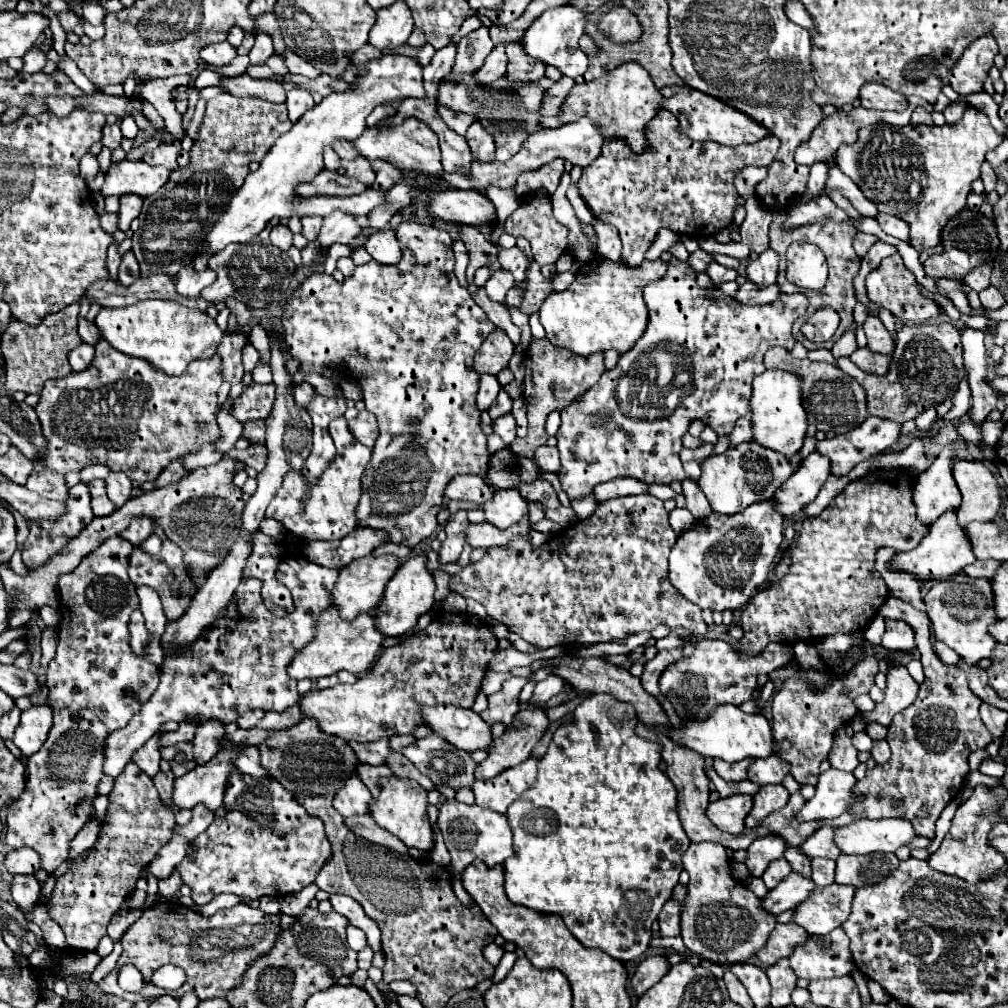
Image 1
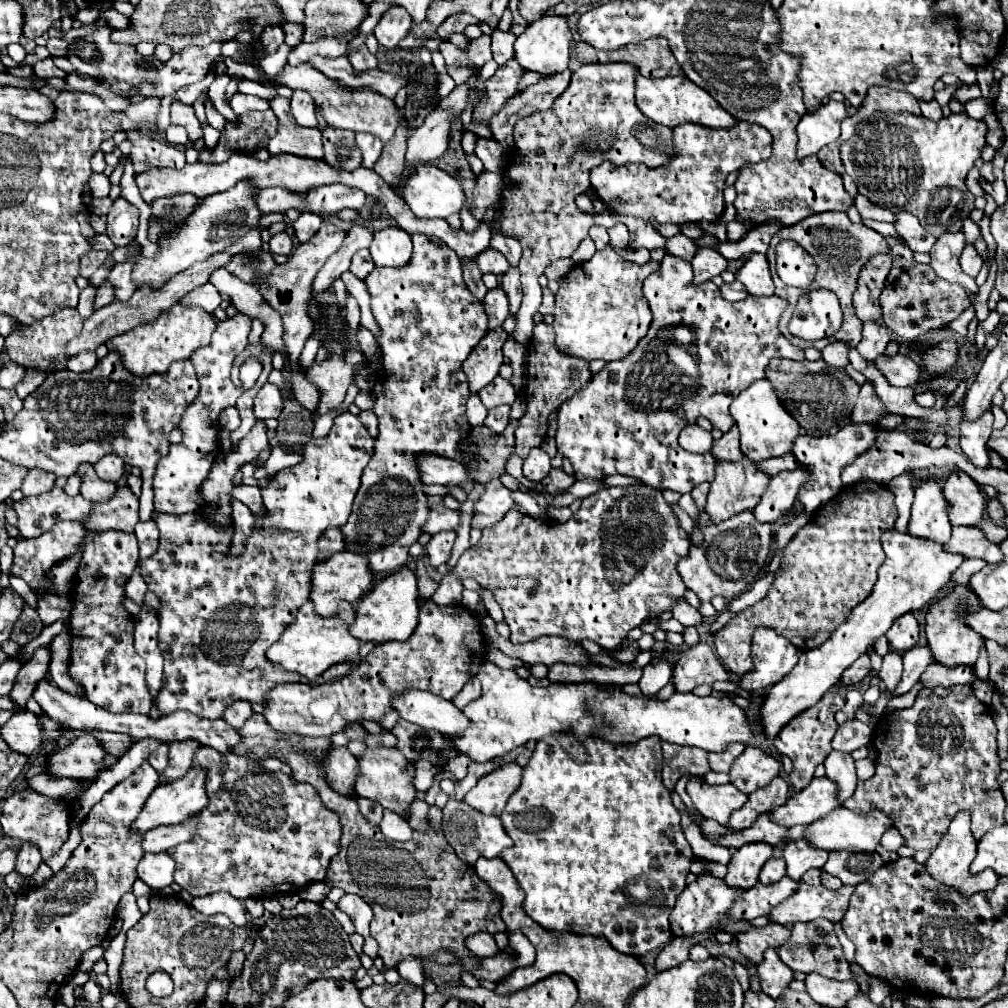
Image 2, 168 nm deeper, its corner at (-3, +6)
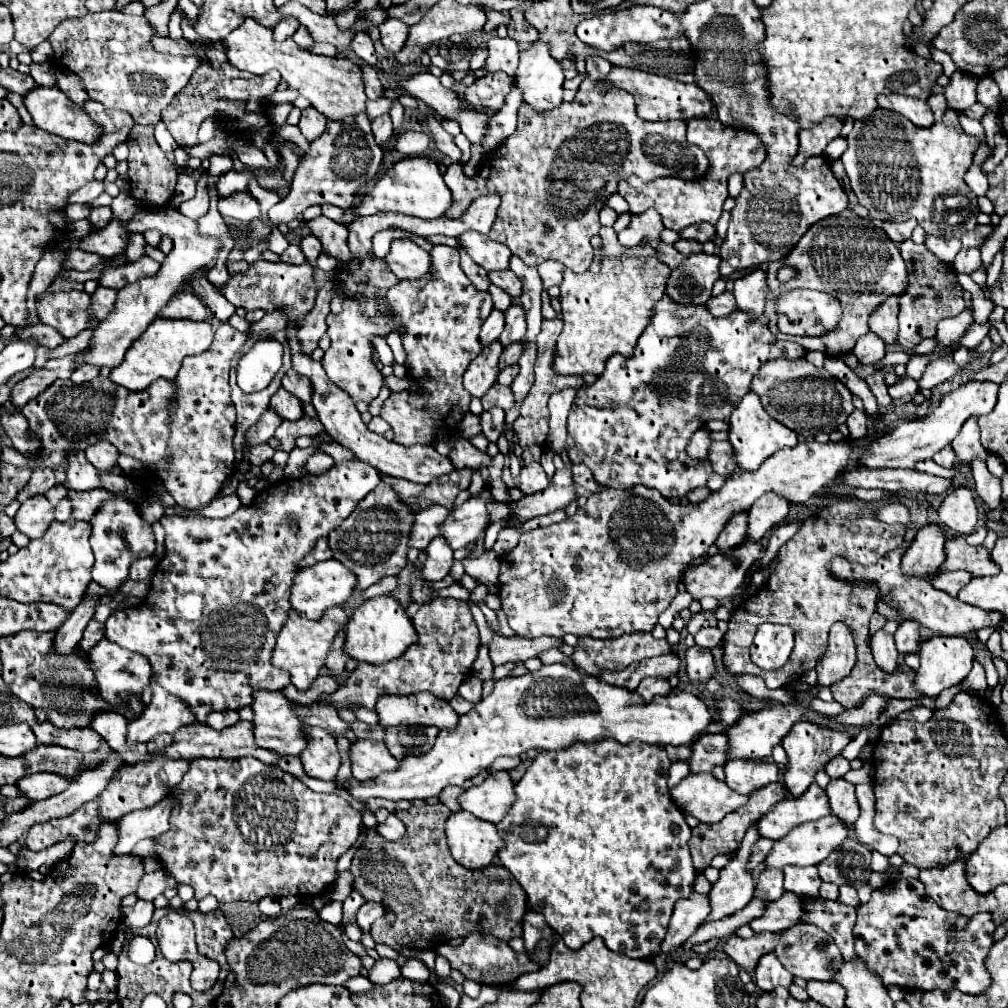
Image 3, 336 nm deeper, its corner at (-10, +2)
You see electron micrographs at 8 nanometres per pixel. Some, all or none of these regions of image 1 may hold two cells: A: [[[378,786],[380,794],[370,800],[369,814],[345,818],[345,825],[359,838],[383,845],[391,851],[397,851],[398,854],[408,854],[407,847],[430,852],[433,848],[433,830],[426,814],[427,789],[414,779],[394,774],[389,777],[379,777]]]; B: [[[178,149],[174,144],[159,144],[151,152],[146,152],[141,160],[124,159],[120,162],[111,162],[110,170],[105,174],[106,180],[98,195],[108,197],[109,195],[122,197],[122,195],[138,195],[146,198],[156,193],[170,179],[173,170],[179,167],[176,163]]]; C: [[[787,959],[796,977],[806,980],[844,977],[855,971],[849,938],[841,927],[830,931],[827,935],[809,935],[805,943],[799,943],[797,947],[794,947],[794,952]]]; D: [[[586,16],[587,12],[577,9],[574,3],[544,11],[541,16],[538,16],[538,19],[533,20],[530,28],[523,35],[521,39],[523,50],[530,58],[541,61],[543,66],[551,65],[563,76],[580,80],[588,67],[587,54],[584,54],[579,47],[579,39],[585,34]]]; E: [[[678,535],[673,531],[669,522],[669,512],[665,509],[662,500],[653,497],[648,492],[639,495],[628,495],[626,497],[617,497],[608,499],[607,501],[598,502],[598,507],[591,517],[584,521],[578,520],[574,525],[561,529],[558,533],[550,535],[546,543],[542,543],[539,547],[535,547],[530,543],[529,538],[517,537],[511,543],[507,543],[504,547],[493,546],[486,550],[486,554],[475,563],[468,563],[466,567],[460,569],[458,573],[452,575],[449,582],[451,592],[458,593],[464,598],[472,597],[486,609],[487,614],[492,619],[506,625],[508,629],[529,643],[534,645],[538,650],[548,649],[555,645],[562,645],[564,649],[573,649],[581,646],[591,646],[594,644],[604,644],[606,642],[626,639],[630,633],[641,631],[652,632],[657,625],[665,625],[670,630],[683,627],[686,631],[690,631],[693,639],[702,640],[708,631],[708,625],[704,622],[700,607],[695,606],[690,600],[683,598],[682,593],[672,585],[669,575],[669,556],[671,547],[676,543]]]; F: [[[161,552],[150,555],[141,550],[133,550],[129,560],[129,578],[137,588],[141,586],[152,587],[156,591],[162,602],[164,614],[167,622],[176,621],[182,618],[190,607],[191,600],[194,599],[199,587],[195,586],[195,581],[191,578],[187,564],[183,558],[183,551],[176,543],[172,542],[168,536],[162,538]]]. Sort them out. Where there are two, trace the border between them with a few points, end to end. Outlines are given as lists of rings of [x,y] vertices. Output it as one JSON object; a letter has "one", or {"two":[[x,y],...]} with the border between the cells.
{"A":{"two":[[369,813],[379,826],[395,834],[407,846]]},"B":{"two":[[141,160],[149,164],[165,166],[172,170]]},"C":"one","D":"one","E":"one","F":"one"}

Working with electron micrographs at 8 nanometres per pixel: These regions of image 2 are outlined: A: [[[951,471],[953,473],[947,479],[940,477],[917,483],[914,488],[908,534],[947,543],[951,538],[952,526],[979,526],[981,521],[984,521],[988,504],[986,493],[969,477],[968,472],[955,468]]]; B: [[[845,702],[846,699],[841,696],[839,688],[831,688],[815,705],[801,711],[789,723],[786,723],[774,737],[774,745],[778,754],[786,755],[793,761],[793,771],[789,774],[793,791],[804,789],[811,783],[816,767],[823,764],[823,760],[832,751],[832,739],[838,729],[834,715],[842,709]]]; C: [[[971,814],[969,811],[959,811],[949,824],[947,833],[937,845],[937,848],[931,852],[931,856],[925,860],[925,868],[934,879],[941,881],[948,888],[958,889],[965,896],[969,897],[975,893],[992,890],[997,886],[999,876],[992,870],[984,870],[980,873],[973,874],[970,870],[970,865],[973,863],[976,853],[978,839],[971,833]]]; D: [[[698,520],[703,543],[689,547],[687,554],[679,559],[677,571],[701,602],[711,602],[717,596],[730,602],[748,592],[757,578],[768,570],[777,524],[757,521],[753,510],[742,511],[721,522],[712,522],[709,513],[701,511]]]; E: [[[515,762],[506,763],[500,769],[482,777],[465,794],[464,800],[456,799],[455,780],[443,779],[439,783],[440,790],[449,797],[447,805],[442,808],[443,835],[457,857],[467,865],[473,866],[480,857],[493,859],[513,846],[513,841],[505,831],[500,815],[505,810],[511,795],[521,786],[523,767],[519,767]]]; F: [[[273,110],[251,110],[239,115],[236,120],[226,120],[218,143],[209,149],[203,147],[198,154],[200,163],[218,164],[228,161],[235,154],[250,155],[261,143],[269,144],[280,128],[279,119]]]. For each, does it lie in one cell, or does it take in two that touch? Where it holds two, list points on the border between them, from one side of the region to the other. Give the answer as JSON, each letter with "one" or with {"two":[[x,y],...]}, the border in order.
{"A":{"two":[[943,479],[941,486],[944,496],[949,503],[948,516],[952,525]]},"B":"one","C":"one","D":"one","E":{"two":[[463,800],[480,812],[499,816]]},"F":"one"}

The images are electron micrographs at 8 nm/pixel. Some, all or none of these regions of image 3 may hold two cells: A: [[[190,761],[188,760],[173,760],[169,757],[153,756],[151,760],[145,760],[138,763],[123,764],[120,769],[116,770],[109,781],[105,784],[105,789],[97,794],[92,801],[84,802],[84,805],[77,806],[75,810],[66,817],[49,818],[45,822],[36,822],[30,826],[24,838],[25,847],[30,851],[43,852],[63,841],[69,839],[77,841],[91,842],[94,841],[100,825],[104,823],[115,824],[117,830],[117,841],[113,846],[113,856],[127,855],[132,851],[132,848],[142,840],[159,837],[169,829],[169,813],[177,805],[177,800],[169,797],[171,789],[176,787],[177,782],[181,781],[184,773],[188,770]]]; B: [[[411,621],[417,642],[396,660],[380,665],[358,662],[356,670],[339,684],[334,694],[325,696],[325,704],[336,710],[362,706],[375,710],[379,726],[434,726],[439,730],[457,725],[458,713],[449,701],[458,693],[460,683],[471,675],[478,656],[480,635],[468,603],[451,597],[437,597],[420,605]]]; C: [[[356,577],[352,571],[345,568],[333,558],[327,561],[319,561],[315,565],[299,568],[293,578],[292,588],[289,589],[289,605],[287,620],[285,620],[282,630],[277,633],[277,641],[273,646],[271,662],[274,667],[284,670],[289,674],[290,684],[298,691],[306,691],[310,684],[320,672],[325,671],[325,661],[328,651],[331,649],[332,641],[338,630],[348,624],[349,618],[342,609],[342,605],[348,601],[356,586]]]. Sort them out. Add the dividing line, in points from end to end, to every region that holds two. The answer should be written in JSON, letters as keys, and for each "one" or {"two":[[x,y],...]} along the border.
{"A":{"two":[[168,797],[152,806],[126,812],[115,823]]},"B":{"two":[[448,702],[426,691],[405,695],[386,693],[376,700],[375,709]]},"C":{"two":[[341,606],[334,605],[326,608],[317,619],[301,616],[291,608]]}}

